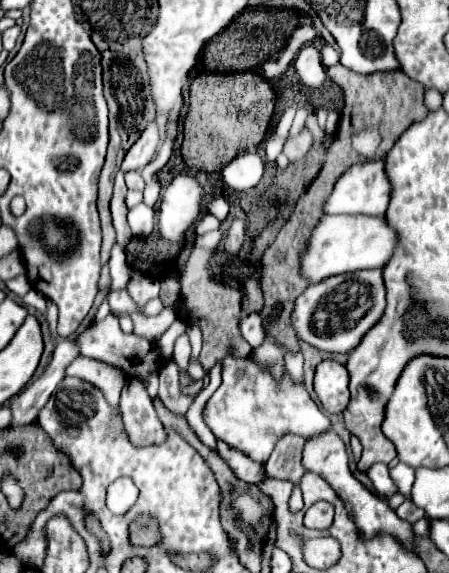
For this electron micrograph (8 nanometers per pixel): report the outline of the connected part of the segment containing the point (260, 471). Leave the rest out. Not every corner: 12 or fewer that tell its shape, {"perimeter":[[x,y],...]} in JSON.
{"perimeter":[[218,440],[218,454],[244,480],[264,480],[264,466]]}

